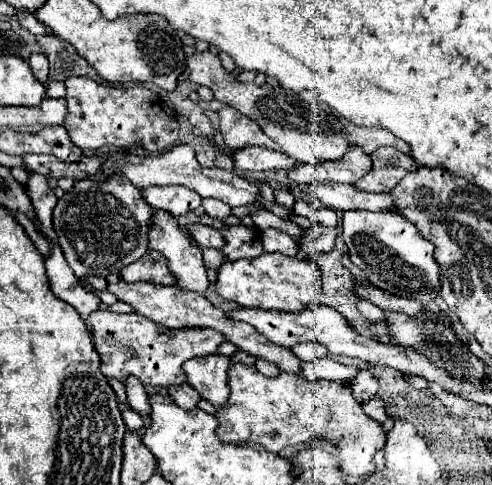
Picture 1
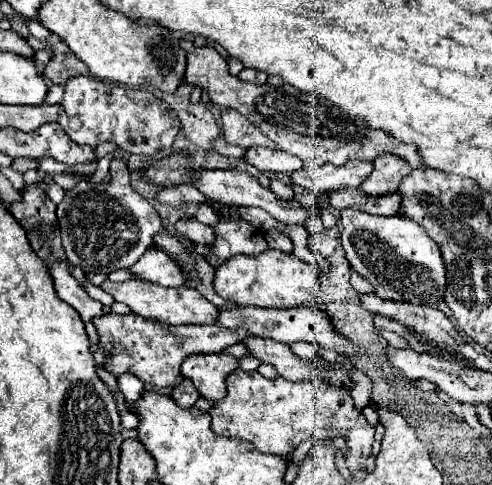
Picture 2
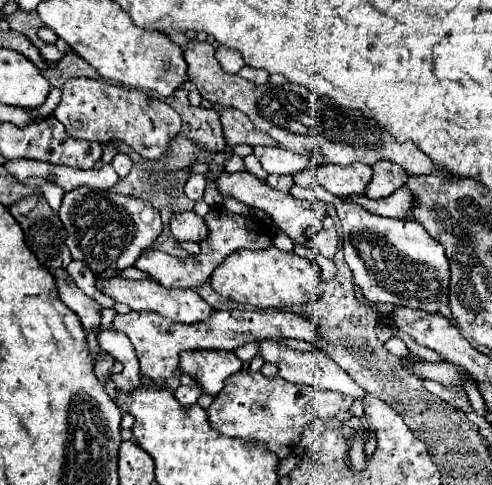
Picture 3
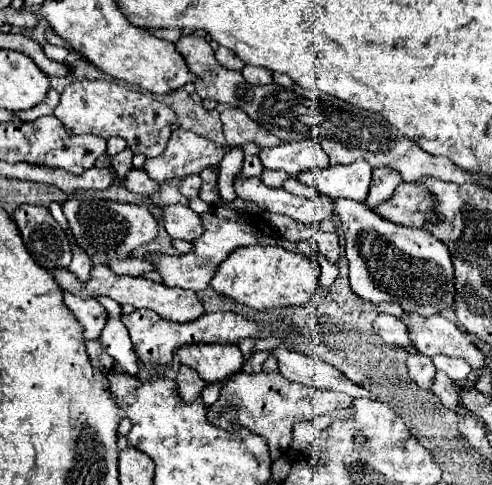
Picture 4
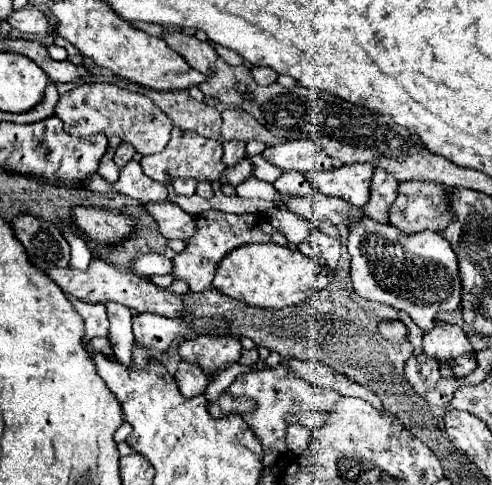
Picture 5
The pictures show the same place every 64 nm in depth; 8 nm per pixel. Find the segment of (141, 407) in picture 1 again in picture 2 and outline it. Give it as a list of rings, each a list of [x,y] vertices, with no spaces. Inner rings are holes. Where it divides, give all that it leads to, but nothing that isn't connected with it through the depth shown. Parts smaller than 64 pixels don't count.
[[[122,374],[122,376],[118,376],[118,384],[120,384],[120,390],[122,390],[124,398],[126,398],[130,404],[134,404],[134,402],[138,402],[138,400],[142,398],[144,384],[142,384],[136,376],[132,376],[132,374]]]

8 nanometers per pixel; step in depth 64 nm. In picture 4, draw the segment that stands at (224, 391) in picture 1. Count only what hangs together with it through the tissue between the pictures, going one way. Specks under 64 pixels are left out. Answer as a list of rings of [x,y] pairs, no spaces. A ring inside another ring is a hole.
[[[222,344],[182,346],[178,350],[178,358],[184,366],[194,368],[200,374],[200,378],[208,384],[226,380],[228,376],[236,374],[244,364],[244,356],[238,350],[238,346]]]

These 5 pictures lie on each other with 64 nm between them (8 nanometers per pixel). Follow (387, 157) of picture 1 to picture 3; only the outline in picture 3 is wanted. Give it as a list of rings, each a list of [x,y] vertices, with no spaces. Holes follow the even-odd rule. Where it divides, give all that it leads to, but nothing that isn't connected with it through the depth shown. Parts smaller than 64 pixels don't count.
[[[378,160],[372,168],[374,168],[374,174],[366,188],[368,198],[378,200],[378,198],[390,196],[408,180],[408,174],[404,172],[404,168],[400,168],[398,164],[392,164],[390,160]]]

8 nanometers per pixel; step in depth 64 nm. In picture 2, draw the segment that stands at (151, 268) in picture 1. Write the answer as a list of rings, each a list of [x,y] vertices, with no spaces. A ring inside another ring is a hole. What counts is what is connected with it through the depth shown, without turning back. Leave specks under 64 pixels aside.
[[[148,248],[142,254],[142,258],[136,264],[132,264],[128,270],[138,280],[152,278],[150,282],[156,282],[162,286],[182,286],[184,284],[182,270],[176,266],[176,262],[170,256],[166,256],[158,248]]]

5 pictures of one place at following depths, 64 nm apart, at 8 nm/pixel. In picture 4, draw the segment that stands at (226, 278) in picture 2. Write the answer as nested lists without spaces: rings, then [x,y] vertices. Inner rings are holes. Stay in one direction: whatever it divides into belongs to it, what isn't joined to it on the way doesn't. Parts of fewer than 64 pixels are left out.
[[[246,246],[234,250],[218,266],[210,284],[222,296],[228,296],[256,310],[266,310],[276,306],[306,304],[316,292],[318,276],[320,276],[318,262],[304,254],[284,250],[282,246]]]

